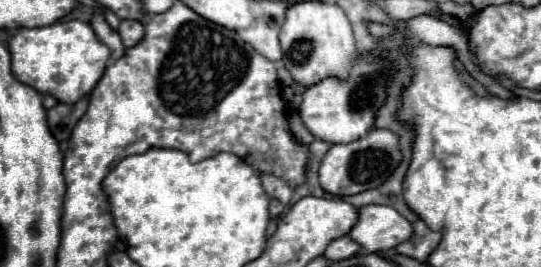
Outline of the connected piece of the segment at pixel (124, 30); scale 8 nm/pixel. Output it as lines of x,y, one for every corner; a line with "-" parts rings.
122,20
120,28
118,28
118,34
120,34
124,46
132,48
144,38
144,24
138,22
138,20

